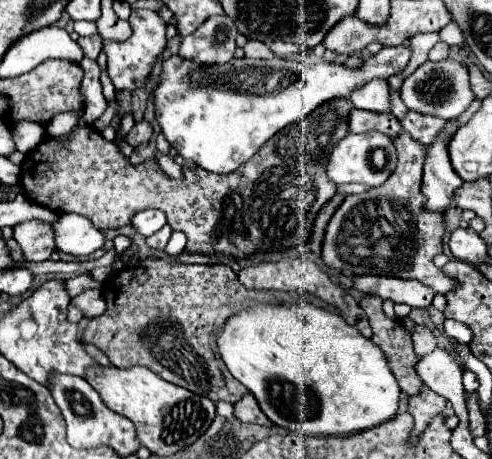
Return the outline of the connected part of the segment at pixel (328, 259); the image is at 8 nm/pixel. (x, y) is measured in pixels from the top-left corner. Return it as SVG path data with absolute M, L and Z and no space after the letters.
M406 132L398 134L394 140L398 152L398 166L392 176L380 186L372 188L366 194L346 196L342 206L336 210L326 228L326 238L322 246L322 258L326 266L336 270L350 270L352 274L378 274L378 276L394 276L394 278L416 278L426 286L432 286L438 294L448 294L456 288L456 280L444 276L440 268L434 266L432 258L442 252L442 238L446 232L446 220L442 214L428 212L424 208L426 200L420 192L422 186L422 164L426 156L426 146L418 140L412 140Z

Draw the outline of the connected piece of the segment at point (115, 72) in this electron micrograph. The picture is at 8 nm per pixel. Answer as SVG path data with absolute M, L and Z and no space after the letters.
M134 10L130 20L134 34L126 42L104 42L104 52L108 56L108 72L112 78L112 84L116 92L128 90L134 92L144 86L148 76L152 74L152 68L158 60L158 56L166 48L166 24L164 20L152 12L152 10Z

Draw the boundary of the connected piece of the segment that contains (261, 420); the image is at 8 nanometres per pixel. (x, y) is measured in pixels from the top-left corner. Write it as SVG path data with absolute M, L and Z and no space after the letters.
M246 394L242 400L234 404L234 416L248 424L260 424L260 426L272 426L272 422L266 418L266 414L260 410L256 398L252 394Z

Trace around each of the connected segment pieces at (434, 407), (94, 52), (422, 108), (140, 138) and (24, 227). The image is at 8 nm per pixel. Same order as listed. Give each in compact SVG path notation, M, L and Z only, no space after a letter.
M424 386L418 396L409 396L408 412L414 418L412 440L416 440L416 436L424 432L424 428L430 424L432 419L443 412L446 403L446 398L436 394L428 386Z
M94 34L94 36L88 36L88 38L78 38L78 44L80 44L84 56L88 56L92 60L96 60L100 50L102 50L102 38L100 38L100 34Z
M450 58L444 62L424 62L412 76L404 80L400 92L402 92L404 104L410 110L416 110L420 114L440 116L444 120L460 118L474 100L474 94L468 82L468 70Z
M142 120L142 122L138 122L134 128L132 128L132 132L128 134L128 144L130 146L140 146L140 144L146 144L150 138L152 138L152 132L154 132L154 128L152 128L152 124L148 124L146 120Z
M30 220L30 222L18 224L14 228L14 238L30 262L50 260L52 252L56 250L54 228L46 222Z

